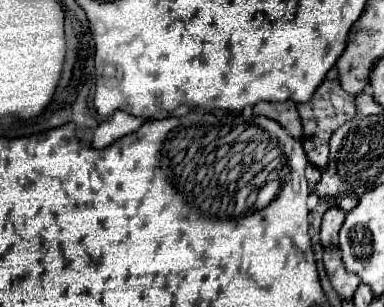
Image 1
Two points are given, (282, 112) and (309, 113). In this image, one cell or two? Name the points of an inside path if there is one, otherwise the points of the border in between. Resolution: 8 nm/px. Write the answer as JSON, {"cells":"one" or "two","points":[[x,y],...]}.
{"cells":"two","points":[[297,104],[297,110],[302,122],[303,129],[303,139],[301,139],[301,141]]}

